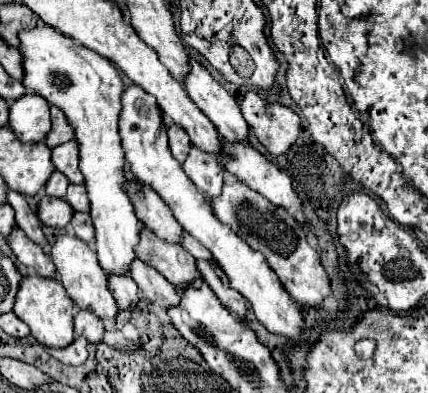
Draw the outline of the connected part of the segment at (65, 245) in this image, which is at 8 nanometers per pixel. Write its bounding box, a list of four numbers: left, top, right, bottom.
[51,234,119,318]

